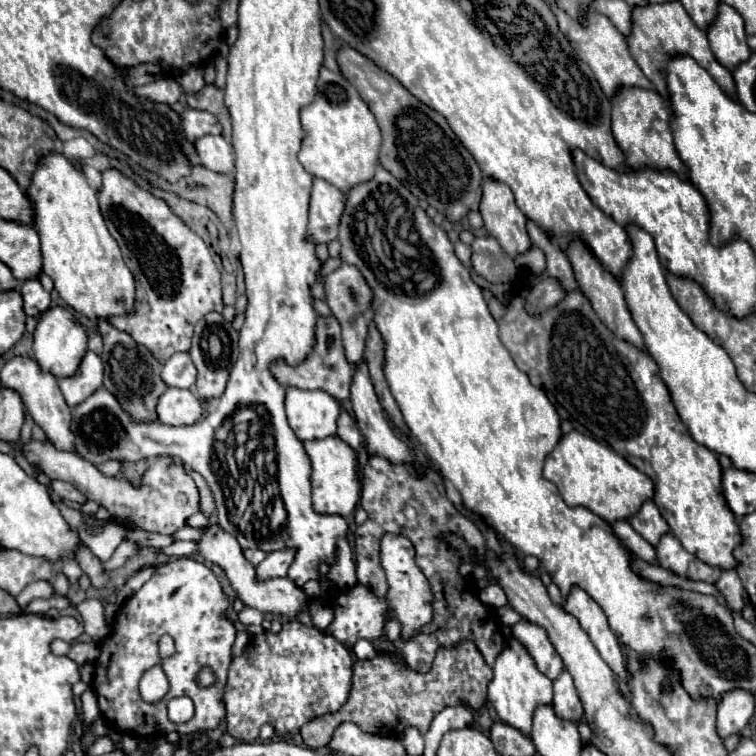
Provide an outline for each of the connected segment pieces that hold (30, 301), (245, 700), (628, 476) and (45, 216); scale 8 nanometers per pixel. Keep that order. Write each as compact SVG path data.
M25 280L21 284L21 296L23 296L23 310L27 316L39 316L49 308L49 292L43 290L39 280Z
M299 620L285 622L277 634L263 632L261 636L251 638L243 654L231 662L223 696L227 708L227 732L241 742L255 742L263 724L271 724L277 734L299 734L307 722L341 710L351 692L351 676L353 656L347 646L343 646L331 634L317 630L315 626L305 626Z
M577 430L565 434L547 456L543 476L559 488L569 506L585 506L611 524L635 516L639 508L655 494L655 484L647 478L647 474L639 472L609 446L599 444Z
M49 154L35 170L27 194L35 206L43 272L53 280L59 296L91 322L127 314L135 304L135 280L123 262L115 238L107 234L97 194L89 188L85 174L63 154Z

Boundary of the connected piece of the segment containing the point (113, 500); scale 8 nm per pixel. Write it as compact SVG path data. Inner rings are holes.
M31 440L27 446L27 460L37 464L51 480L59 478L73 484L87 500L95 500L99 506L107 508L111 518L129 528L141 528L145 532L159 532L173 536L181 530L187 520L201 510L199 490L183 464L177 464L171 456L157 456L147 472L141 476L137 486L121 476L105 476L97 466L79 458L75 452L61 452L49 442Z

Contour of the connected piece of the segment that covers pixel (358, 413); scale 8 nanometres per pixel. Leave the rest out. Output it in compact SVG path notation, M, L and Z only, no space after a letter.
M357 362L353 366L353 380L351 380L351 404L353 404L353 412L355 412L355 420L357 420L357 426L361 430L361 434L365 436L367 440L367 448L371 454L377 454L377 456L383 456L391 462L411 462L413 460L413 454L409 450L409 446L405 442L401 442L395 432L389 428L387 420L385 420L385 414L383 414L383 408L375 396L375 390L373 390L373 384L371 384L371 376L369 376L369 370L367 370L367 362Z

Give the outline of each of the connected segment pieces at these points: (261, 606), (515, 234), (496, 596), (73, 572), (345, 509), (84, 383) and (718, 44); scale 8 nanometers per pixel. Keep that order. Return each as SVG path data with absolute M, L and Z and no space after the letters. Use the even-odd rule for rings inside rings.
M211 522L205 528L205 534L199 540L199 548L201 548L201 556L217 566L221 566L233 586L233 590L237 592L237 596L243 600L245 606L257 608L261 612L271 612L277 616L285 616L285 618L295 618L299 612L309 610L311 598L303 592L303 588L295 586L295 582L291 582L291 578L271 578L267 582L259 582L255 578L255 568L245 560L241 546L237 544L237 540L227 534L225 530L221 530L215 522Z
M485 178L483 180L483 200L479 212L485 222L485 230L497 238L511 258L525 254L533 242L527 234L527 218L517 208L513 192L507 184Z
M491 584L491 586L483 588L481 594L479 594L479 598L481 598L481 602L485 602L487 606L497 608L497 610L503 608L503 606L509 606L509 602L507 602L507 594L503 594L503 588L497 586L497 584Z
M71 558L71 560L63 566L63 574L69 578L69 582L71 582L73 586L77 586L77 584L79 584L79 578L81 578L81 574L83 574L83 572L81 572L79 564Z
M329 436L323 440L305 440L303 442L311 458L311 488L313 488L313 508L321 514L341 514L349 516L361 498L361 478L357 456L351 446L347 446L339 436Z
M87 350L87 354L83 356L77 374L69 378L59 378L59 388L69 406L77 406L101 386L103 386L103 364L101 358L91 350Z
M719 4L719 16L709 26L707 36L717 62L727 70L735 70L739 62L747 62L747 58L751 56L743 18L735 8L727 4Z

